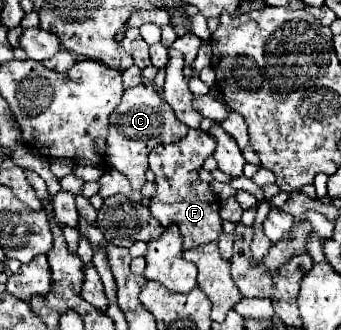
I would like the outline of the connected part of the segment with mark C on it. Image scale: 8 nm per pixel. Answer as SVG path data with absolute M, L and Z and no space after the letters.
M139 84L135 88L129 88L123 92L123 98L119 106L113 110L109 118L109 134L107 134L107 162L123 172L133 190L141 190L147 172L147 154L157 146L165 142L177 142L187 134L187 126L183 126L171 106L163 102L163 98L155 92L155 86L151 84Z

